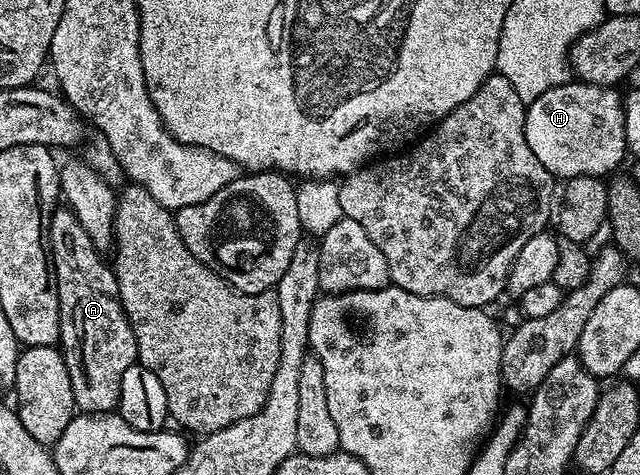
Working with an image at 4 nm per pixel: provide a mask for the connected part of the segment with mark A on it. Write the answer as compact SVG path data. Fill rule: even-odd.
M60 205L60 208L53 213L52 216L47 216L46 219L46 250L50 256L50 275L54 280L56 296L60 302L60 341L59 346L67 349L72 347L72 351L76 356L70 359L70 381L73 383L74 401L77 408L84 413L112 413L117 410L120 401L120 386L122 385L122 373L126 369L130 369L137 362L136 358L136 338L134 331L126 317L122 305L120 304L120 294L118 293L118 281L116 280L116 272L106 262L105 256L97 249L90 237L86 237L86 229L82 229L82 225L78 225L78 217L74 217L74 213L69 211L67 206Z

